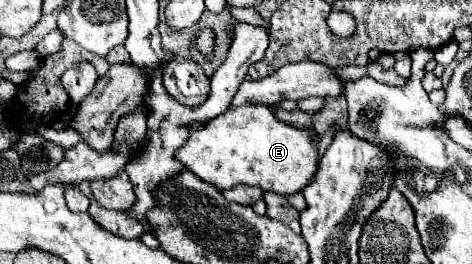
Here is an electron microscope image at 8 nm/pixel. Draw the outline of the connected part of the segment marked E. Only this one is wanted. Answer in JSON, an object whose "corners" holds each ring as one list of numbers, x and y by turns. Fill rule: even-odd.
{"corners":[[247,104,243,108,229,108,225,114,209,120,207,128,191,132,189,140,175,152,175,160,197,174,203,182,209,182,219,190,247,184,291,196,295,192,301,192,317,172,317,144,311,142,309,134,311,132,307,130,293,128,285,122,275,120,275,114,269,108,255,108,255,104]]}

